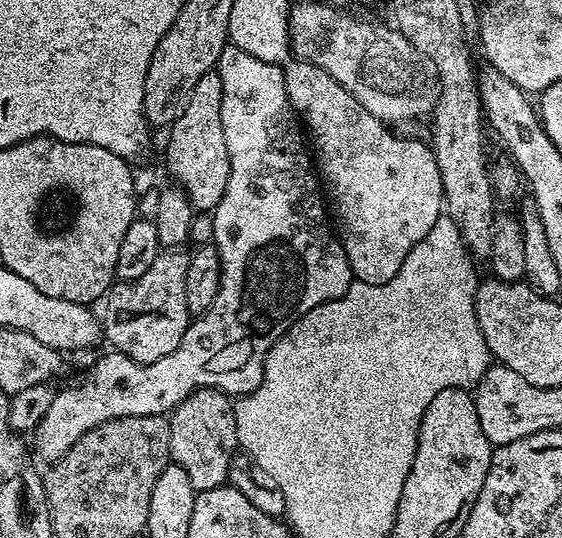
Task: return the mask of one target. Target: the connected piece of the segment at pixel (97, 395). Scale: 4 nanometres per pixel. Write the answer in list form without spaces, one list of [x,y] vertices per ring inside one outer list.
[[[228,43],[214,69],[222,79],[222,131],[226,131],[226,151],[230,151],[230,167],[232,168],[230,179],[226,183],[224,197],[210,213],[212,218],[212,241],[220,256],[220,290],[218,295],[214,299],[214,303],[210,303],[208,310],[199,314],[189,324],[186,335],[182,335],[182,343],[178,343],[178,347],[174,347],[174,351],[170,351],[170,355],[162,355],[162,359],[158,359],[149,365],[140,365],[126,355],[108,351],[105,357],[97,359],[96,365],[89,367],[88,374],[81,379],[80,385],[72,385],[69,389],[64,390],[61,388],[56,394],[54,403],[50,403],[49,409],[46,410],[46,415],[42,415],[42,419],[34,430],[34,438],[36,437],[34,453],[37,458],[40,456],[45,463],[57,461],[63,453],[70,451],[70,447],[74,447],[74,443],[78,443],[78,439],[83,433],[98,427],[102,423],[106,423],[110,419],[137,417],[138,415],[171,414],[172,410],[178,407],[178,403],[182,403],[182,399],[189,397],[195,389],[216,389],[219,393],[227,393],[236,399],[243,397],[245,393],[253,393],[262,383],[264,364],[270,347],[274,347],[274,343],[278,343],[278,339],[282,339],[285,331],[302,315],[306,315],[306,311],[310,311],[327,301],[339,301],[344,292],[352,286],[354,278],[352,268],[348,262],[348,256],[344,250],[344,242],[337,234],[335,237],[332,234],[331,227],[328,226],[329,210],[326,208],[326,197],[322,192],[322,182],[317,170],[314,168],[314,157],[310,152],[310,145],[306,140],[302,122],[296,116],[296,111],[292,108],[290,99],[286,95],[286,79],[284,78],[283,68],[274,63],[262,62],[260,59],[253,57],[253,55],[248,55],[246,51],[240,50],[238,46]]]

